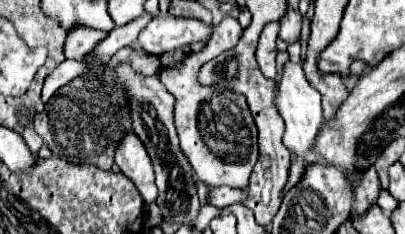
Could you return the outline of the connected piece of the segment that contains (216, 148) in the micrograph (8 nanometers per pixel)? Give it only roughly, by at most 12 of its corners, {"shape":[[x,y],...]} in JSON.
{"shape":[[226,16],[208,46],[158,78],[176,98],[180,150],[208,186],[242,188],[258,158],[246,98],[202,86],[238,44]]}

